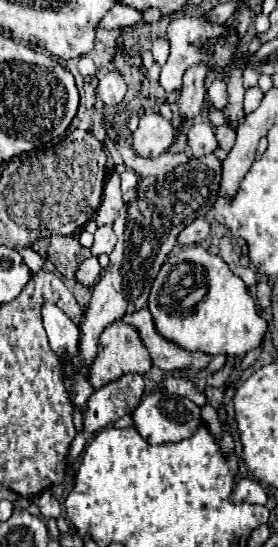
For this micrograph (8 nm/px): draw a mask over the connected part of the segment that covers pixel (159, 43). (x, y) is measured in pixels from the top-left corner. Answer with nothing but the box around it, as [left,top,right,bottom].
[151,37,169,65]

